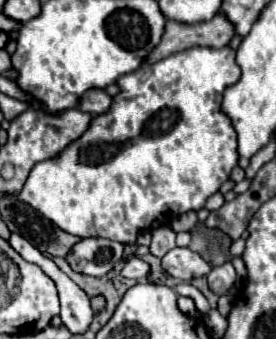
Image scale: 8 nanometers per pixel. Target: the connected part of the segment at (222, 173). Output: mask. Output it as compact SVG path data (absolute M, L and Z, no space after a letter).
M224 46L224 48L188 48L188 50L176 52L176 54L168 56L168 58L162 58L162 60L150 64L150 70L148 70L148 64L146 64L138 72L122 76L118 80L118 86L122 88L122 92L114 98L112 108L106 114L94 116L94 120L92 120L90 128L86 130L86 134L80 136L76 142L72 142L62 154L58 154L52 160L38 162L32 168L24 188L20 192L22 202L26 202L34 210L38 210L44 218L54 222L58 228L62 228L68 234L82 236L82 238L100 236L100 238L110 238L110 240L118 240L118 242L124 242L124 244L132 244L136 240L136 236L142 234L142 232L156 230L156 228L160 228L164 224L170 224L180 214L186 214L190 210L198 212L204 206L204 202L212 194L216 194L220 190L220 186L230 178L232 168L238 166L238 134L234 130L234 124L230 122L230 116L226 116L222 112L222 92L226 88L234 86L234 82L238 82L238 78L242 74L240 66L236 64L234 54L236 54L236 50L232 50L230 46Z

